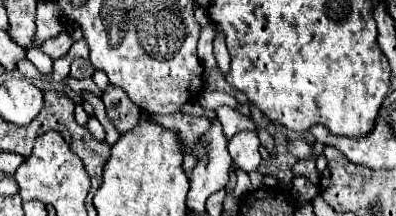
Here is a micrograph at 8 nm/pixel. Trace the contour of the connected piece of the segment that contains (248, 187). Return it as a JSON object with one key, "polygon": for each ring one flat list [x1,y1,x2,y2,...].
{"polygon":[[241,169,236,170,236,185,234,188,233,196,236,200,241,200,245,196,253,191,253,187,250,181,250,177,244,173]]}

